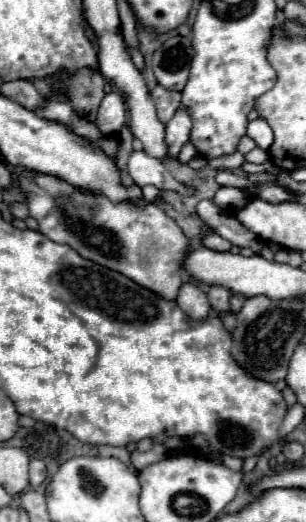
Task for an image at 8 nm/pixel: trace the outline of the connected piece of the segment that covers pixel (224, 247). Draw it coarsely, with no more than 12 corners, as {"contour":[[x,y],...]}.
{"contour":[[215,232],[202,239],[209,249],[229,251],[232,244]]}

